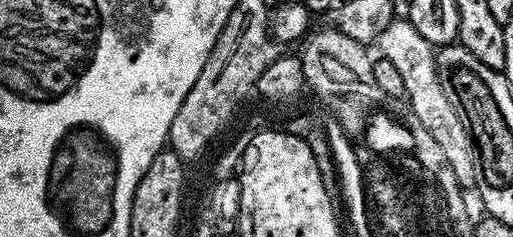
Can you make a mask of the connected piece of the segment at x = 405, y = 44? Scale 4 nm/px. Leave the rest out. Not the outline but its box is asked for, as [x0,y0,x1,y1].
[376,20,481,207]

